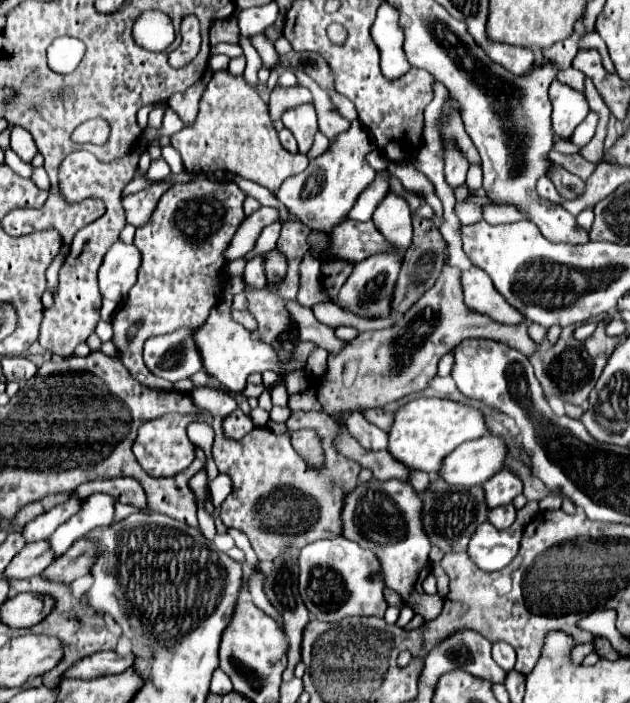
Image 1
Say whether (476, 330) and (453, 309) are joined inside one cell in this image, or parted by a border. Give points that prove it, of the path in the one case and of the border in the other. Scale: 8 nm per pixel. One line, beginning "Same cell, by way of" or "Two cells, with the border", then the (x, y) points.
Same cell, by way of (459, 326)

